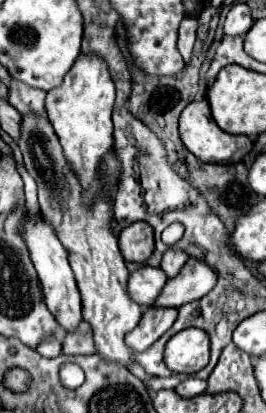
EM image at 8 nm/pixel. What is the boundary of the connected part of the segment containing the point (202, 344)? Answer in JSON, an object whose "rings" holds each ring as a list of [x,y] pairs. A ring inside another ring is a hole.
{"rings":[[[187,328],[165,346],[165,364],[171,372],[195,374],[209,362],[209,338],[203,330]]]}

